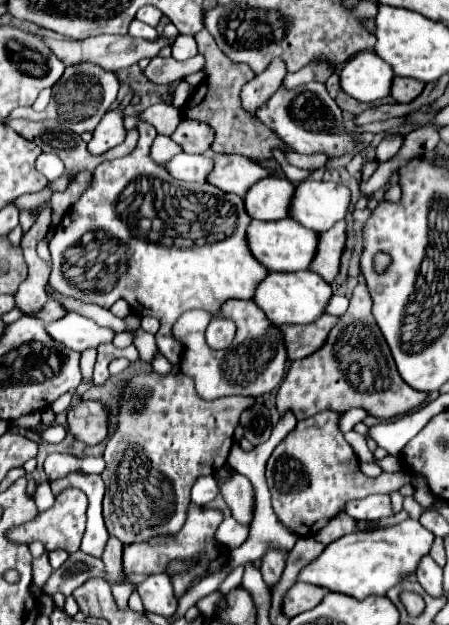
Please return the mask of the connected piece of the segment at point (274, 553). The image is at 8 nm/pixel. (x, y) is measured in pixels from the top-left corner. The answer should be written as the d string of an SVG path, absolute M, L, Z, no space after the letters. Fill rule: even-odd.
M269 550L265 554L263 564L261 564L261 574L263 574L263 580L269 588L273 588L279 582L283 568L285 568L285 558L287 558L287 554L279 552L279 550Z

